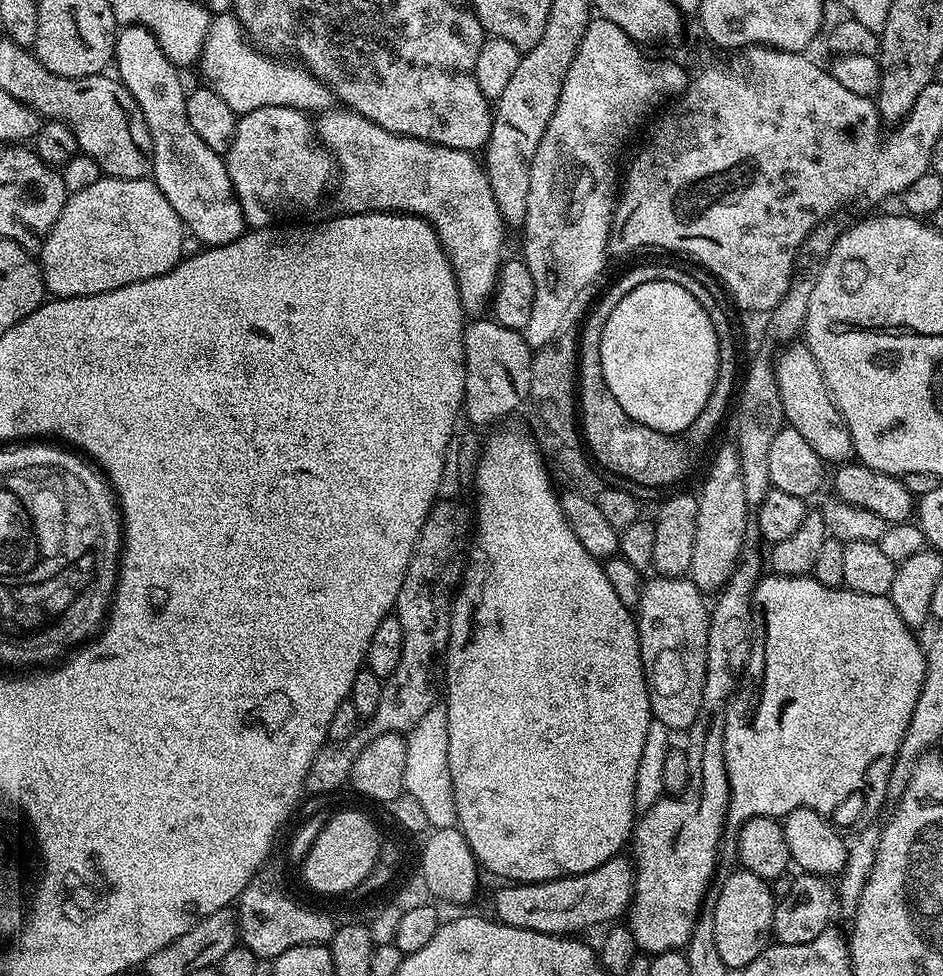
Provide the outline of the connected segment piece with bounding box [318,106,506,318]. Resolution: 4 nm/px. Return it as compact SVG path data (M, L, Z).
M336 106L325 111L318 120L320 143L332 153L338 169L341 209L353 212L399 212L410 216L423 216L435 228L442 242L444 252L452 264L456 275L456 285L460 287L460 301L465 313L476 318L489 307L492 292L496 289L496 279L500 265L505 259L504 231L506 225L501 220L485 165L471 152L457 148L447 148L441 144L428 144L413 136L399 136L396 132L378 126L362 114L345 106Z

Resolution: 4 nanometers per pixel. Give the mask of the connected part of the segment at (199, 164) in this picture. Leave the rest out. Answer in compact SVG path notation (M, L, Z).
M138 24L121 27L116 33L116 50L114 53L114 72L120 83L130 90L134 102L142 110L142 118L146 118L146 126L152 139L152 176L154 182L162 190L166 202L174 206L178 218L191 235L200 240L201 245L215 246L229 244L244 235L246 225L242 206L234 194L234 186L230 182L228 165L221 153L210 150L194 129L190 126L190 118L186 118L186 87L180 81L181 69L166 58L166 54L158 46L154 34Z

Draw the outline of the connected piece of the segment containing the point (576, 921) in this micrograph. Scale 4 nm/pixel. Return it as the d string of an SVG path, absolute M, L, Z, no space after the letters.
M624 854L612 856L586 874L564 876L538 884L506 884L494 896L493 915L501 923L515 928L550 933L553 936L577 935L580 931L610 924L631 907L635 869Z

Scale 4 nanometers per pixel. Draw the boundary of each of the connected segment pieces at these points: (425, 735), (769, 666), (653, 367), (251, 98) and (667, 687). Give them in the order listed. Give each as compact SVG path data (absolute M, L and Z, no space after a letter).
M438 702L426 710L422 722L406 734L406 774L404 792L415 798L426 810L426 818L433 829L457 827L454 794L450 782L450 730L447 703Z
M811 574L807 576L765 575L756 585L752 595L752 612L754 613L754 643L750 663L738 691L729 700L722 717L724 769L728 775L727 827L738 830L750 818L763 816L783 818L799 808L809 808L827 816L840 830L845 830L844 828L859 830L869 827L873 823L872 819L879 814L880 807L888 800L890 770L902 746L906 726L910 726L910 714L914 714L914 706L922 690L922 678L926 674L924 648L921 641L920 644L916 641L917 633L909 628L887 596L858 594L843 586L827 588Z
M652 281L630 290L606 318L600 343L602 374L619 411L630 414L642 426L669 434L687 433L702 414L720 372L720 343L714 326L694 298L691 287L674 282Z
M228 10L221 16L213 15L204 50L200 53L199 68L206 87L214 90L214 94L218 94L218 98L225 100L226 106L238 114L262 110L262 106L290 106L309 114L320 114L334 104L331 90L317 76L299 63L261 52L244 35L239 18Z
M659 574L653 577L645 583L640 603L634 609L650 706L653 717L668 729L687 730L702 706L710 608L704 605L705 593L691 579Z

